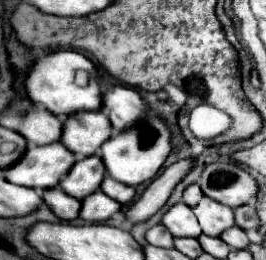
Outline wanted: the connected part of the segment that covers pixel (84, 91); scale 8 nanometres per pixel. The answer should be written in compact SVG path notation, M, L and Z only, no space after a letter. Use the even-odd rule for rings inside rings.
M56 50L56 52L50 52L50 54L38 58L28 68L24 88L34 104L42 104L44 108L48 108L56 116L68 116L70 112L78 112L78 110L100 110L100 96L102 94L100 94L100 86L96 82L96 68L86 56L82 56L74 50ZM78 70L84 70L90 74L88 86L78 86L74 82Z

